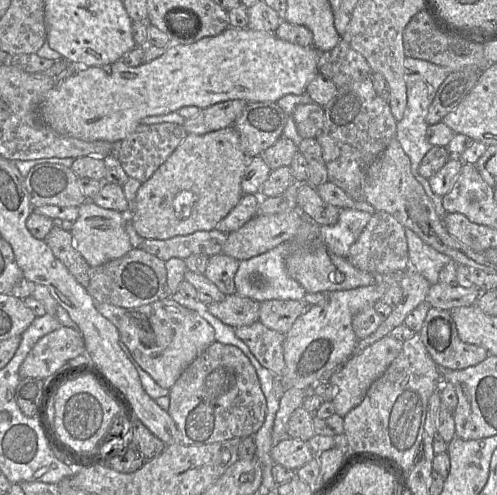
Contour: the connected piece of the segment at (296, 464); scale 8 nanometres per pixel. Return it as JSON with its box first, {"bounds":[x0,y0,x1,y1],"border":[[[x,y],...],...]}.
{"bounds":[271,437,315,470],"border":[[[285,437],[271,449],[274,463],[291,470],[297,470],[312,460],[315,456],[309,442],[299,438]]]}

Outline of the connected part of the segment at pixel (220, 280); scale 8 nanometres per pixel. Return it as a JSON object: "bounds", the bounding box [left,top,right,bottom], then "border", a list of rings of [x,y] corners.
{"bounds":[205,253,240,295],"border":[[[223,253],[209,257],[205,277],[225,295],[236,294],[234,277],[240,262]]]}

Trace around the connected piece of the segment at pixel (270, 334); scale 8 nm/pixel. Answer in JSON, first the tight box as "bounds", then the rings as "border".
{"bounds":[235,321,285,376],"border":[[[259,321],[250,326],[242,326],[235,329],[235,334],[248,346],[252,354],[263,367],[269,369],[276,376],[283,376],[285,371],[285,361],[283,355],[285,334],[267,328]]]}

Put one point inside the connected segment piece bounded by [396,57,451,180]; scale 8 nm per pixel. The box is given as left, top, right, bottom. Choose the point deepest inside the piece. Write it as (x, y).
(423, 78)

